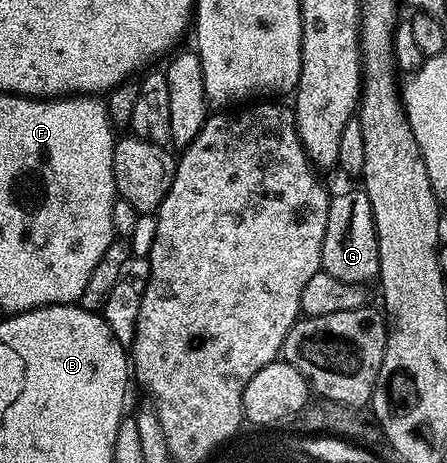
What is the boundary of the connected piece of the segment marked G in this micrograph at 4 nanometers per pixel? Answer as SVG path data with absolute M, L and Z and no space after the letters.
M362 188L344 190L333 197L328 204L326 216L326 236L322 240L322 256L320 264L323 273L338 276L338 280L346 280L357 284L368 284L380 272L378 256L378 240L376 225L370 208L370 200Z

